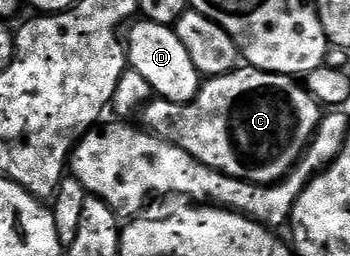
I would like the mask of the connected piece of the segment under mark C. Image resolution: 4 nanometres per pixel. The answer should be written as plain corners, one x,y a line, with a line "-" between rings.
248,65
226,75
206,78
199,93
190,103
172,103
154,97
145,104
144,126
160,139
166,139
177,147
182,147
191,157
216,171
227,173
236,179
246,179
252,183
275,183
284,177
313,139
321,123
323,108
315,97
292,75
276,75

